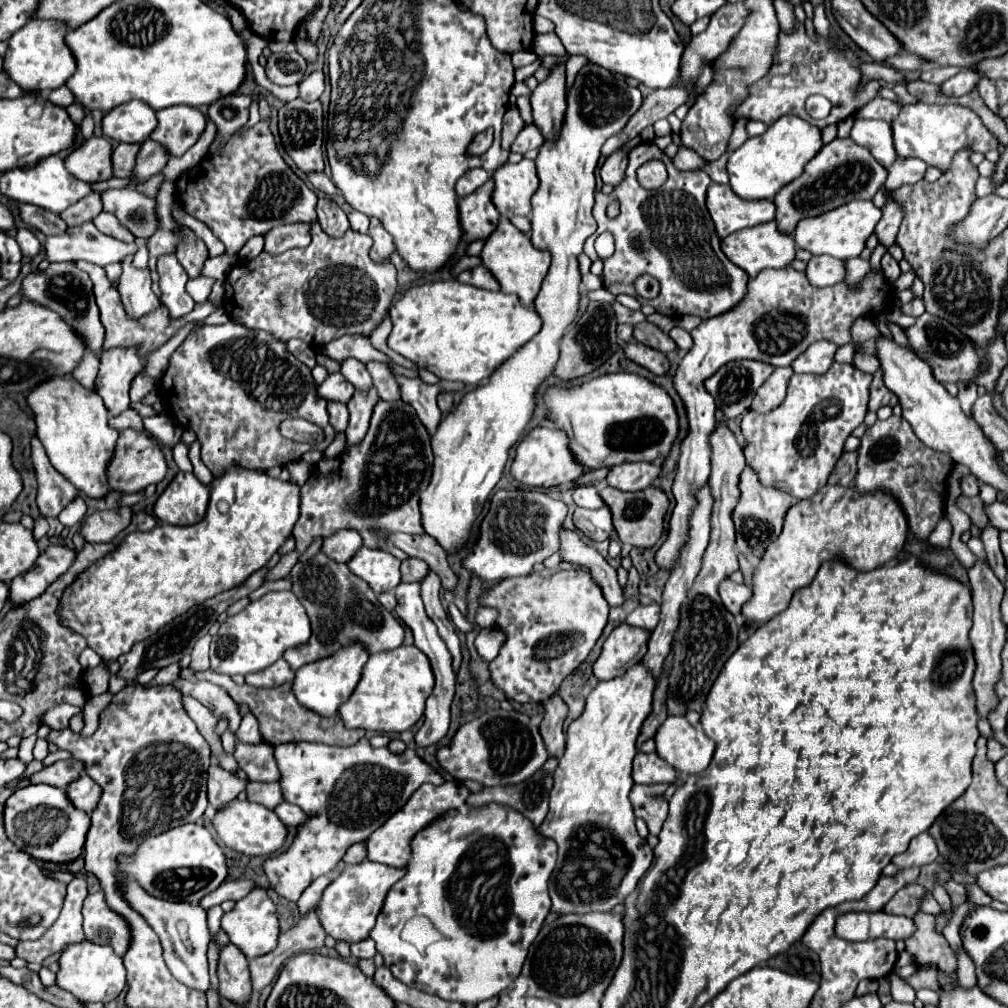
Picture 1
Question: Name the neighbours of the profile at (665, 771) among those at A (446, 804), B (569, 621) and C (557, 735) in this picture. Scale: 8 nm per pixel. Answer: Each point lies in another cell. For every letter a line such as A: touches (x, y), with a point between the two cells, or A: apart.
A: apart
B: apart
C: apart

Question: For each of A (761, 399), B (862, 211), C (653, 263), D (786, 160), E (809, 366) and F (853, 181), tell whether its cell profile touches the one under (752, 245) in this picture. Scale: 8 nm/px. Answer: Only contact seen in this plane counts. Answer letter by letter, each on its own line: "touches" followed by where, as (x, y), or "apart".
A: apart
B: touches (794, 240)
C: touches (732, 261)
D: apart
E: apart
F: touches (780, 230)

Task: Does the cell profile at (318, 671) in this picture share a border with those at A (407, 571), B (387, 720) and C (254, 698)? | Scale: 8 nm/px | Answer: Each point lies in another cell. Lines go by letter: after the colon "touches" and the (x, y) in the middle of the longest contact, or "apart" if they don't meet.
A: apart
B: touches (355, 687)
C: touches (306, 707)

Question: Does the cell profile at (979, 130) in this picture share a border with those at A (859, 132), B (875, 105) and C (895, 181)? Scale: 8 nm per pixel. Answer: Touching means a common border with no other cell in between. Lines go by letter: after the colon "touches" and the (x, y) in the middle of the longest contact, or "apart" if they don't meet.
A: touches (893, 139)
B: touches (897, 115)
C: touches (914, 157)

